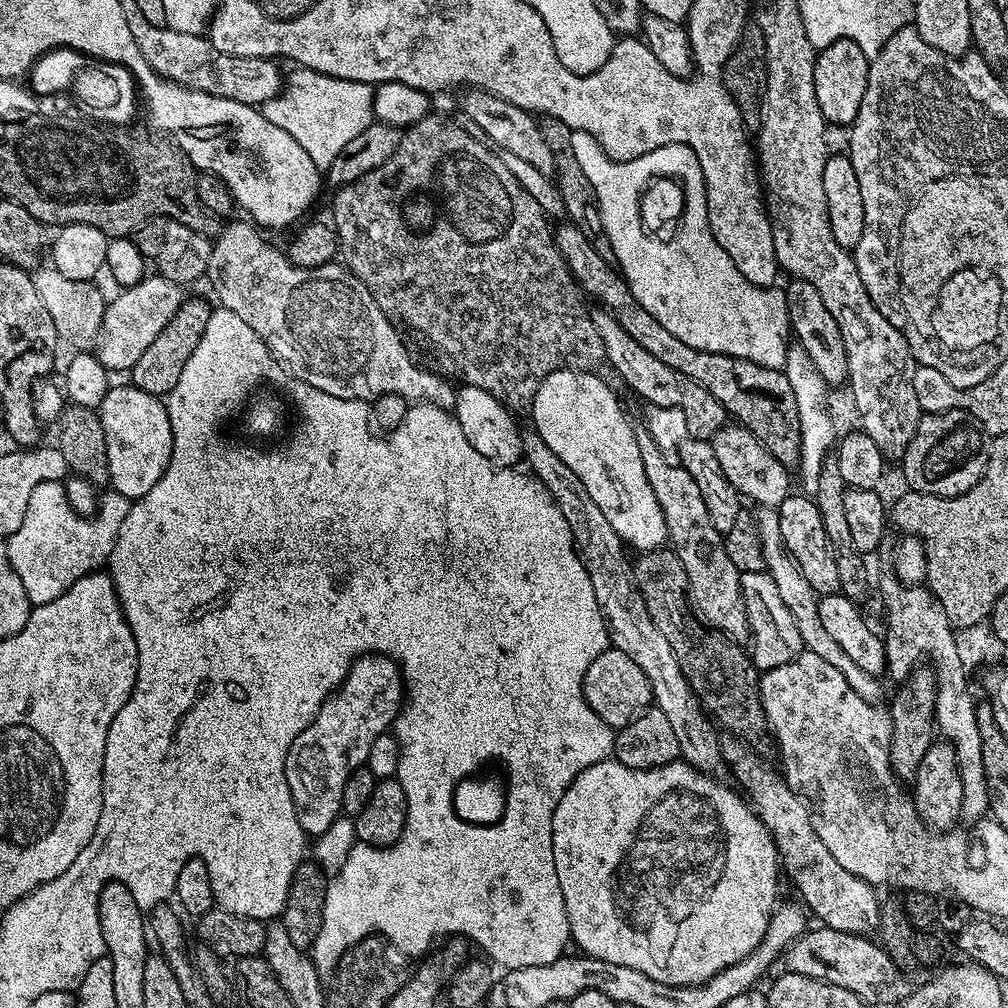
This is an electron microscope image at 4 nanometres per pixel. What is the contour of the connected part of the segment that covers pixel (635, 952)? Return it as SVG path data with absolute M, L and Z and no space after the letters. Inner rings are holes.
M614 758L597 760L594 766L582 770L578 774L578 778L574 778L574 782L570 782L566 794L562 794L562 798L554 810L554 818L552 819L552 849L554 850L554 870L558 874L558 886L562 886L562 898L566 902L570 940L573 945L577 944L580 947L577 949L583 955L593 956L606 962L618 962L618 966L630 966L630 970L642 970L642 974L646 974L658 982L666 982L667 984L701 984L710 978L714 978L714 974L718 974L722 970L726 970L728 966L734 966L736 962L742 958L746 958L762 942L768 926L768 917L778 904L778 899L776 900L776 872L778 876L776 843L773 842L772 835L766 830L763 822L756 817L755 812L745 802L745 799L738 792L737 794L731 792L724 785L726 784L722 783L719 779L715 779L711 775L700 771L700 769L692 767L688 763L685 763L683 759L675 760L674 763L667 764L661 768L647 768L646 770L627 768L619 764Z

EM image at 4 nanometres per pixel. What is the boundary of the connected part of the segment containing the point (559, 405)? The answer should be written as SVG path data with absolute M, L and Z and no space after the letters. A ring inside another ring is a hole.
M563 368L550 374L538 386L532 399L530 417L531 427L582 478L582 486L586 486L586 494L594 498L598 510L606 514L606 522L614 526L621 540L629 549L636 548L637 553L654 552L665 547L668 531L666 518L662 514L662 506L658 506L658 498L654 498L654 490L650 490L650 482L646 478L646 470L642 466L642 458L636 441L636 428L628 421L624 408L618 397L612 393L612 388L604 380L596 377L595 371L578 372L571 368Z

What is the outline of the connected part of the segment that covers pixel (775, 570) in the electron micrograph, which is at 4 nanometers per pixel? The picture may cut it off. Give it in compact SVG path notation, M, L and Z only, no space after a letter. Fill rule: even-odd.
M757 507L755 511L756 529L754 529L754 535L760 541L765 569L770 578L774 580L774 584L778 588L779 597L785 603L786 609L790 610L790 615L794 618L799 633L802 634L802 642L805 649L818 654L830 666L834 666L836 670L842 673L843 677L847 680L848 687L854 690L864 701L877 703L879 701L878 698L882 694L881 681L877 677L866 674L864 670L859 669L843 653L842 646L838 646L838 642L834 642L833 636L826 634L826 629L823 628L820 615L818 615L818 597L814 586L810 586L810 582L806 582L806 578L802 575L802 570L798 570L794 558L786 550L786 546L782 542L782 530L778 527L776 509Z

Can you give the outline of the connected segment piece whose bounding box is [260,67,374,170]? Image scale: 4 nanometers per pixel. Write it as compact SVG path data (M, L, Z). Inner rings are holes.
M299 67L292 71L285 79L282 93L261 105L261 112L268 122L274 122L274 126L282 126L282 130L310 154L317 168L326 170L330 162L338 158L346 142L373 124L373 85L334 78L309 68Z

